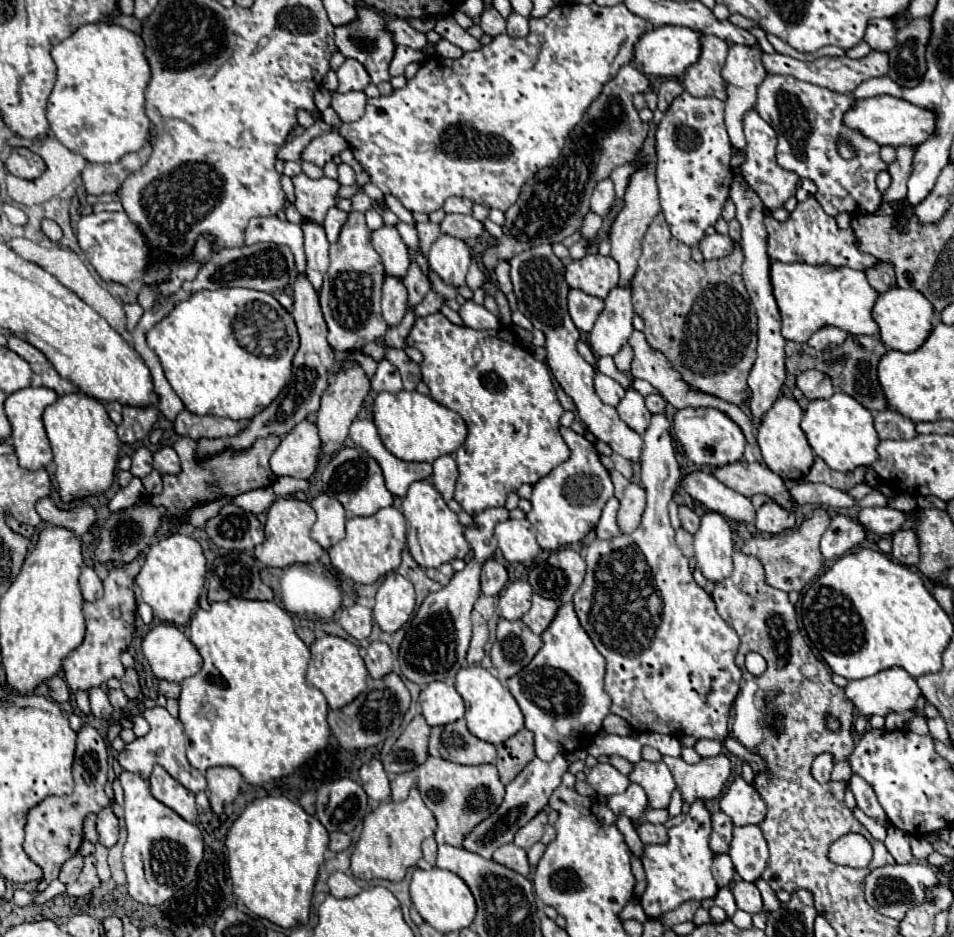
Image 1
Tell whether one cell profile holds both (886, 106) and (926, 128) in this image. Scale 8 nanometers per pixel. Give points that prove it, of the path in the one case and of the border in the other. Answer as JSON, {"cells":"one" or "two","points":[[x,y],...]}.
{"cells":"one","points":[[917,124]]}

